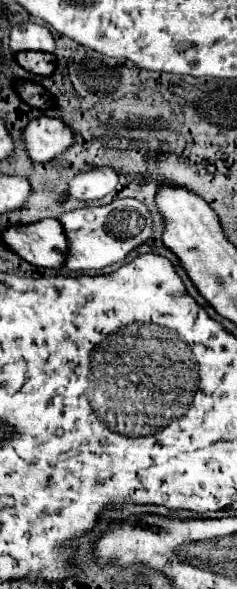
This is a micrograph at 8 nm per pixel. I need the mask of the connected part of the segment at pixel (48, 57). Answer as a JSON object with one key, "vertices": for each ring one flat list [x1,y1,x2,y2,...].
{"vertices":[[18,53,16,61,34,75,52,75,56,69,56,57,52,53]]}

